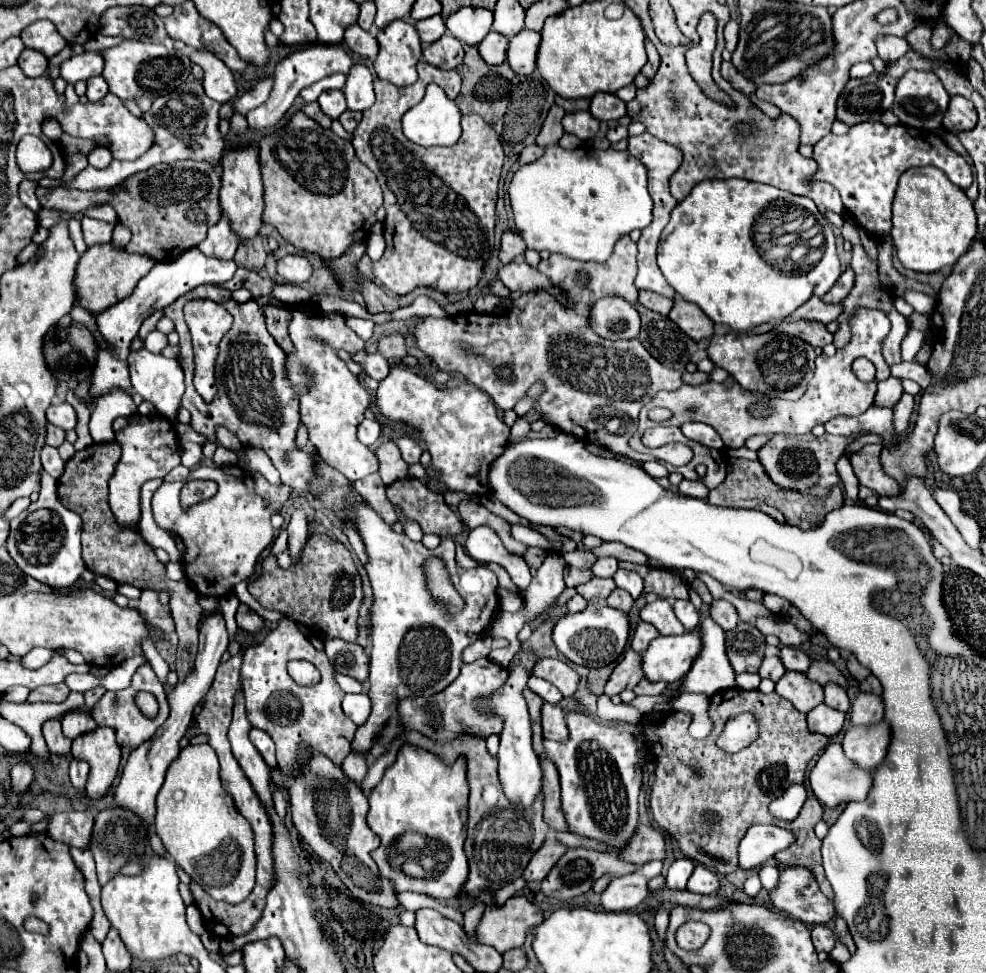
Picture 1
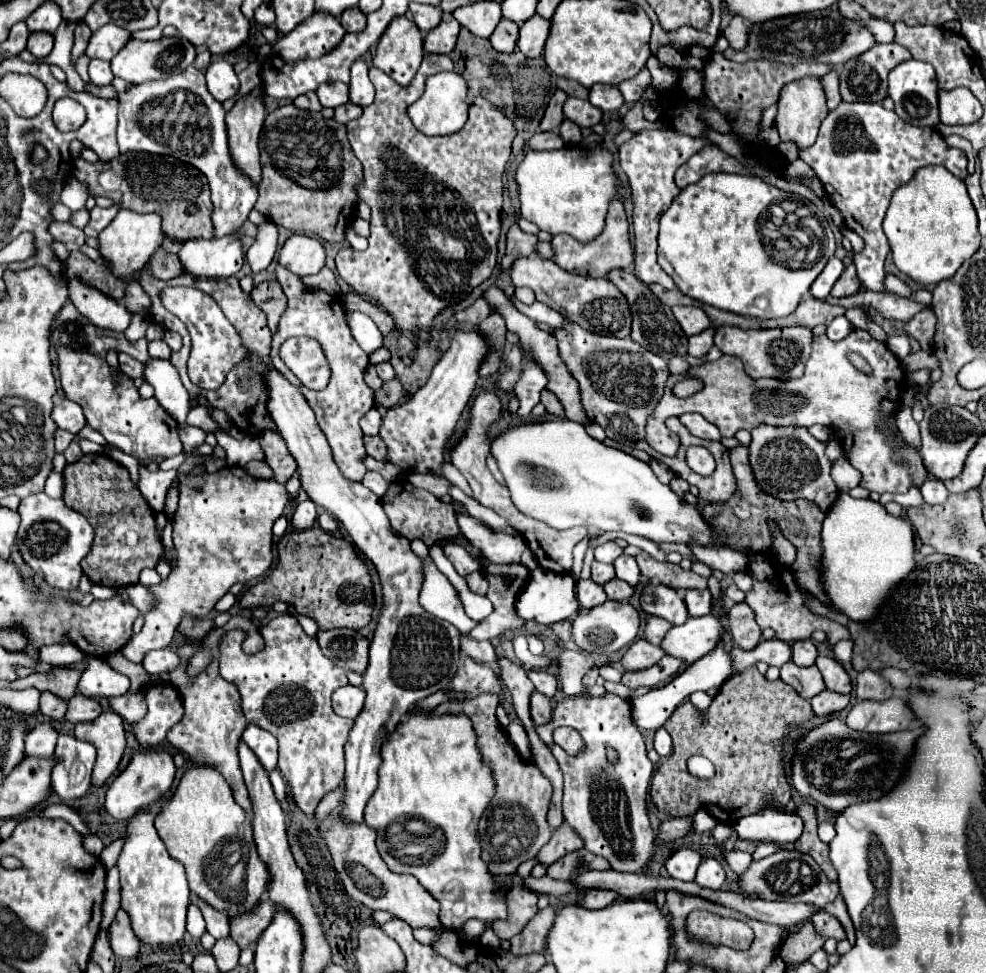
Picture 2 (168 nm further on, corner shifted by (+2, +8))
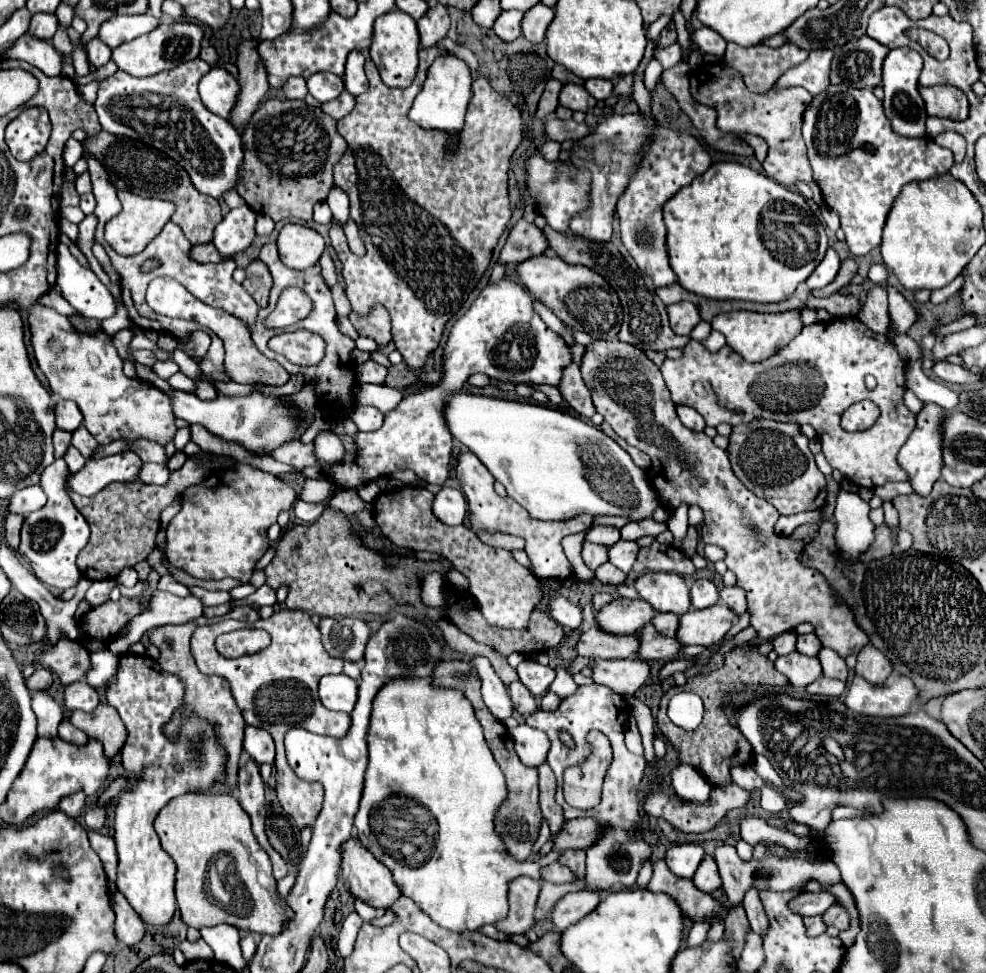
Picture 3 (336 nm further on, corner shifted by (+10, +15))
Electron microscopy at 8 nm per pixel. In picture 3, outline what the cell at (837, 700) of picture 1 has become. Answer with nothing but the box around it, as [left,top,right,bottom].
[818,648,848,680]

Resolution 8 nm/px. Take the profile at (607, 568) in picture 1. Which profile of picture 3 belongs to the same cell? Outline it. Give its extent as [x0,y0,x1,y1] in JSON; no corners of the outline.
[586,526,620,548]

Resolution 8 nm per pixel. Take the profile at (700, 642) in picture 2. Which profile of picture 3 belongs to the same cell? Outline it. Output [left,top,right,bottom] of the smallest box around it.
[676,604,736,646]

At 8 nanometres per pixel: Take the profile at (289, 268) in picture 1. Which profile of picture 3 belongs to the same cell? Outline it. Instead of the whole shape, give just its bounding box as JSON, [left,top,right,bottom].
[276,224,324,270]

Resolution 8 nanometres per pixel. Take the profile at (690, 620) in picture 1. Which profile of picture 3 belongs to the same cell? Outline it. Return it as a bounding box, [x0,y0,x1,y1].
[690,580,718,608]

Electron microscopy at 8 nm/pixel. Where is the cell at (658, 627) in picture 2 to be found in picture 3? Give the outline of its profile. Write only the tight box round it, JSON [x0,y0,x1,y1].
[652,614,678,636]

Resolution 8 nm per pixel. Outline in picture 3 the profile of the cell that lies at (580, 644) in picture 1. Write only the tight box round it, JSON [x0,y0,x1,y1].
[594,598,654,636]

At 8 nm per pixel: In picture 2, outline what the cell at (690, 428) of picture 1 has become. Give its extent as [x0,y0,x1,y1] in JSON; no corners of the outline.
[680,413,720,441]

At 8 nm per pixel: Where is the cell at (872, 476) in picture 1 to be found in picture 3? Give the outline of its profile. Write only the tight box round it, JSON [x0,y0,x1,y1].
[660,316,914,488]

